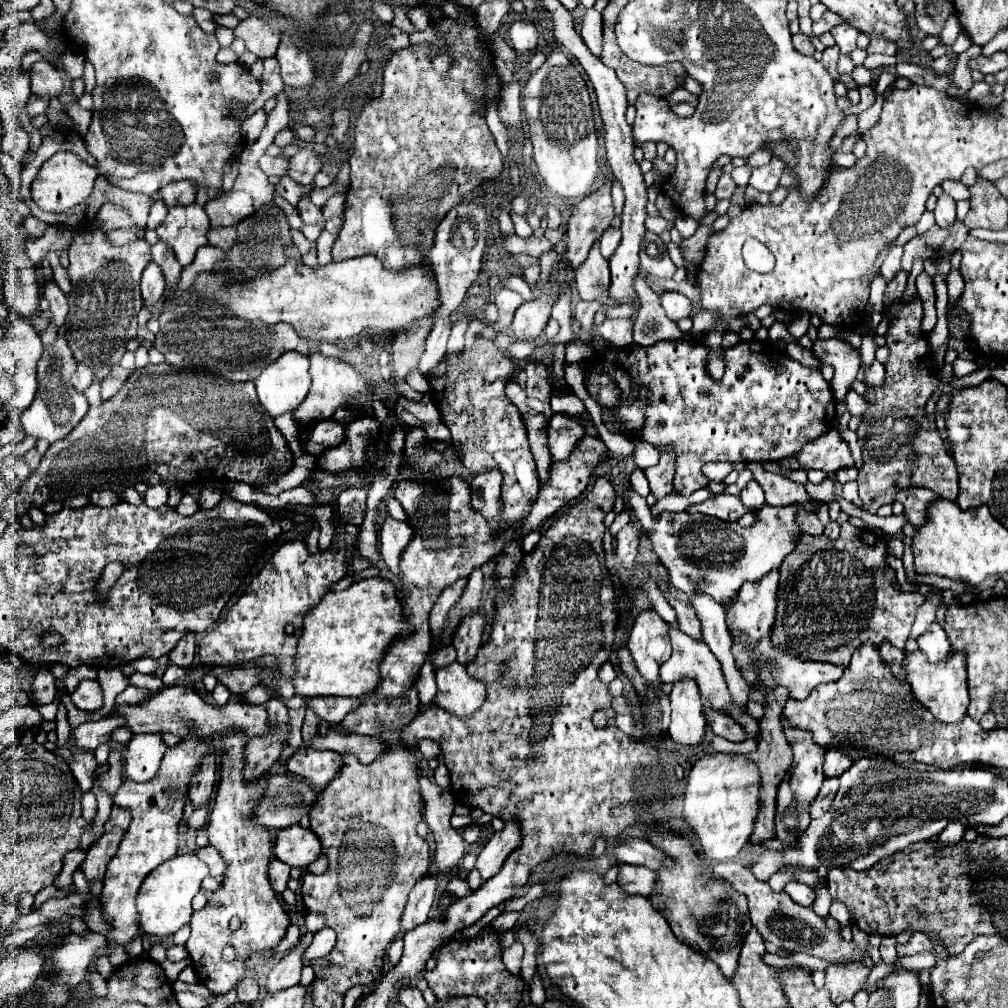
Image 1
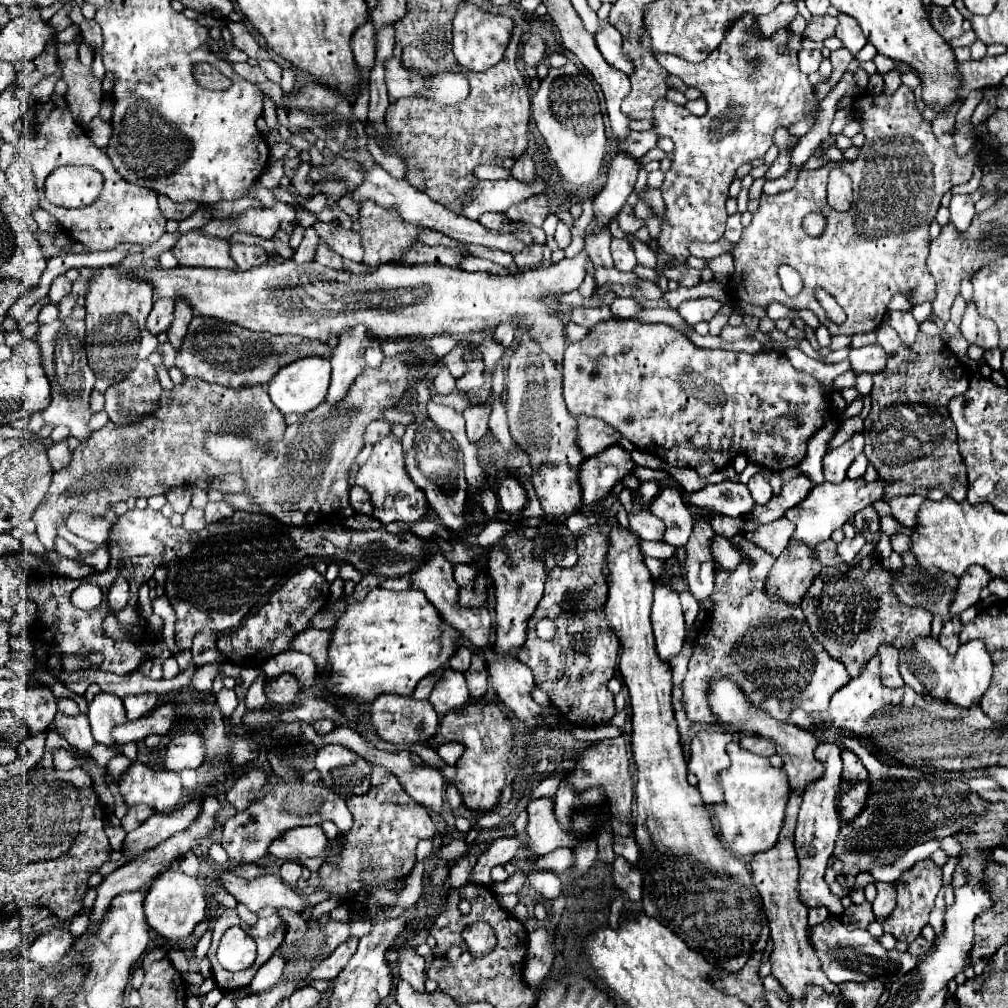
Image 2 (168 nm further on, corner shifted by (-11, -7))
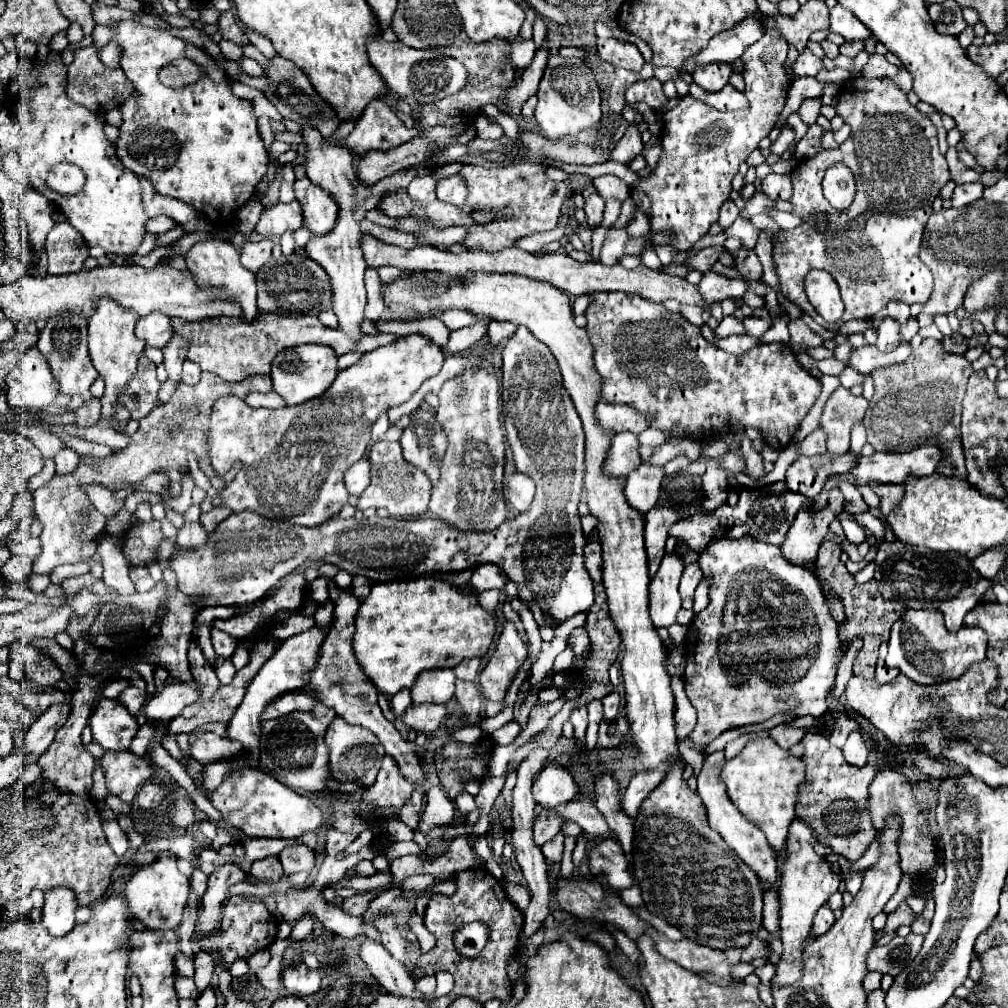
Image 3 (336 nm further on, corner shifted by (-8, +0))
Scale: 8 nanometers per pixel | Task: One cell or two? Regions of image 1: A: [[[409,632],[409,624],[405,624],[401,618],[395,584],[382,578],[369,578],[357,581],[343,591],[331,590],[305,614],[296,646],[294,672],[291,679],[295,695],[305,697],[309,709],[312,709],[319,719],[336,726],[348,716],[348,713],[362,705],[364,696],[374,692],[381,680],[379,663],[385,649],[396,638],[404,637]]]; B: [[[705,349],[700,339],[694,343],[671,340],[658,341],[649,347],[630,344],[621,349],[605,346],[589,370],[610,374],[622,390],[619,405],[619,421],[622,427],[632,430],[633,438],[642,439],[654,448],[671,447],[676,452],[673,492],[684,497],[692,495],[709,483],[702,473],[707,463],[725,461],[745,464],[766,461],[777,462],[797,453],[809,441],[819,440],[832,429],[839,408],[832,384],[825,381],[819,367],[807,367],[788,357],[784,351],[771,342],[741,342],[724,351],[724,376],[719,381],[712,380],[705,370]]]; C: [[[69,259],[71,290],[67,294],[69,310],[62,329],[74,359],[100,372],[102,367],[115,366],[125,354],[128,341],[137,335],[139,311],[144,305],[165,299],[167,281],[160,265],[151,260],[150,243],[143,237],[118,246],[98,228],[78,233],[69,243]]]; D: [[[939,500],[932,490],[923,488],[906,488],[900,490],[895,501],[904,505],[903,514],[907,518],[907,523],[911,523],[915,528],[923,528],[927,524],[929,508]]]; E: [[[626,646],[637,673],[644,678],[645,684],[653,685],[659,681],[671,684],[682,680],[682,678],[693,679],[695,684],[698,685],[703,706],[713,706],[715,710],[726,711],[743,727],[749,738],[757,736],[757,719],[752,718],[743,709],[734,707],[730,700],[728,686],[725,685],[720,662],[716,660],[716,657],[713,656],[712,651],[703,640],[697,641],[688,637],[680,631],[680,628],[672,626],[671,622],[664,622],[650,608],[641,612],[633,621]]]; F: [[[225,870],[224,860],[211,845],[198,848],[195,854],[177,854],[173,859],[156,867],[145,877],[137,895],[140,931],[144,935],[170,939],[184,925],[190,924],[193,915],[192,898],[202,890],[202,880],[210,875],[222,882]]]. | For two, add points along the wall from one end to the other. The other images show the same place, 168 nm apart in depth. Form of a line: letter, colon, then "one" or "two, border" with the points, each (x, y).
A: two, border (306, 698), (328, 695), (362, 698)
B: one
C: two, border (150, 259), (141, 271), (139, 279), (139, 288), (144, 304)
D: one
E: two, border (665, 622), (665, 633), (671, 650), (658, 668), (660, 680)
F: two, border (194, 854), (207, 867), (209, 874)

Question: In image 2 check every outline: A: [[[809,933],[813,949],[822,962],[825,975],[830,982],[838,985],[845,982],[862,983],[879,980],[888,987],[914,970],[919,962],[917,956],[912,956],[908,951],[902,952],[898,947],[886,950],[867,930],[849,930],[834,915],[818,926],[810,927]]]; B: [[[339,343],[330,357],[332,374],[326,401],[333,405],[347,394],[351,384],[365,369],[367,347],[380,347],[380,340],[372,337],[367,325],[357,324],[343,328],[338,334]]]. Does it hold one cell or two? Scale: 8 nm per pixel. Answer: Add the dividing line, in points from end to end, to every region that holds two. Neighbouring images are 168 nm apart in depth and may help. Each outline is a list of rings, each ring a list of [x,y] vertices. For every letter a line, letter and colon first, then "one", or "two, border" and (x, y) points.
A: one
B: one

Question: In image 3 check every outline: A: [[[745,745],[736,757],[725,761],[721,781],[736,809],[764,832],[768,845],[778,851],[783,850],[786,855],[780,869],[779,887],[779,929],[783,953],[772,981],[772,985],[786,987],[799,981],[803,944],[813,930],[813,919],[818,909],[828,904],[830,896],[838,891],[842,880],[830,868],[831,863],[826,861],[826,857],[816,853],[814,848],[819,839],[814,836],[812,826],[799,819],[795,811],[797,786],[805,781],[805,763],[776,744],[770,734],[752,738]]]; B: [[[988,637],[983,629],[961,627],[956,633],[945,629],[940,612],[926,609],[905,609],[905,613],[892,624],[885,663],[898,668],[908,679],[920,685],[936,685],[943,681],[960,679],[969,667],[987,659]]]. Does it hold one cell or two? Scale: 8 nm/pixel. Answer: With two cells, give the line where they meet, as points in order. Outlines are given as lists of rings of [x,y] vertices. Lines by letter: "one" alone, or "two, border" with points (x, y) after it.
A: two, border (796, 815), (788, 825), (784, 850)
B: one

